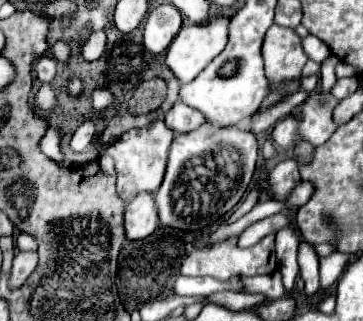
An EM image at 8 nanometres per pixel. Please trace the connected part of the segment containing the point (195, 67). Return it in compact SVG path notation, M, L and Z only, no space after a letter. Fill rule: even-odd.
M214 16L206 24L184 26L182 32L178 32L178 36L172 40L170 48L166 50L166 64L170 66L170 70L178 76L178 80L182 84L192 82L224 50L224 46L228 42L228 24L230 24L228 18Z

